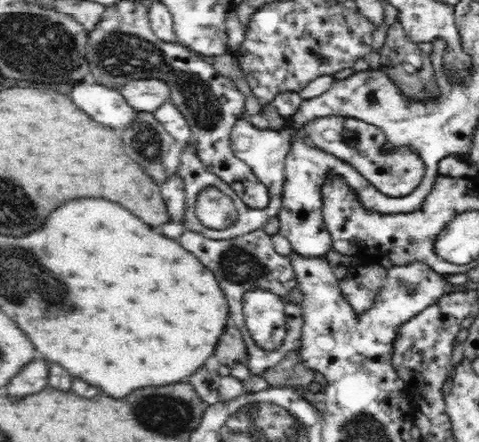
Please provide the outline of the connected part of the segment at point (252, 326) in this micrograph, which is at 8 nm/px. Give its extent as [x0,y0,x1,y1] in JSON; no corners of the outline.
[242,288,287,352]

